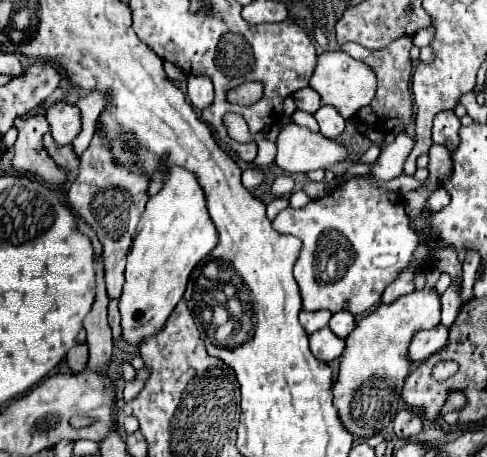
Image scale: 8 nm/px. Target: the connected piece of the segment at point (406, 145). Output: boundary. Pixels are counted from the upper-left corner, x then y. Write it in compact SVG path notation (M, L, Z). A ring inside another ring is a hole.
M401 132L393 144L381 148L379 158L373 164L373 176L377 180L393 180L395 176L403 174L403 162L413 148L413 138Z

